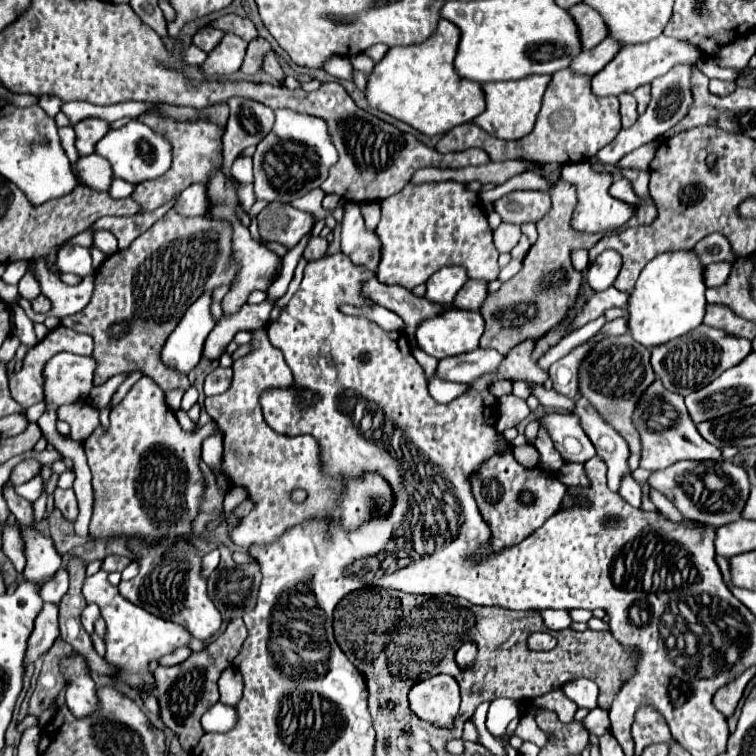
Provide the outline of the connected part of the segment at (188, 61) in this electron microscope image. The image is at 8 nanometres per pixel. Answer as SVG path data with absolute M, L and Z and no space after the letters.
M190 46L190 48L184 50L182 60L184 60L186 66L200 66L200 64L206 60L206 52L202 52L202 50L196 48L196 46Z

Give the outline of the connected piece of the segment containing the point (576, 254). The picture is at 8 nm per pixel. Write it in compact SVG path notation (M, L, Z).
M580 248L580 250L574 250L572 252L572 266L576 270L584 270L588 266L588 250Z

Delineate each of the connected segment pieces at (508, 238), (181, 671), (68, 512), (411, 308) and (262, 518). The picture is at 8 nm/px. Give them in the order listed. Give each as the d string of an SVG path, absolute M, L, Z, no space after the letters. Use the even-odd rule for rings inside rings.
M502 222L494 230L494 246L498 252L510 252L518 244L518 240L520 240L520 226Z
M234 618L224 630L224 634L220 634L212 644L208 644L208 648L200 652L192 652L192 656L186 658L182 664L168 666L168 668L158 666L154 670L154 680L156 680L154 690L160 702L160 718L168 728L172 728L178 734L178 740L184 750L190 750L192 746L196 746L196 742L204 734L200 726L200 718L208 708L212 708L218 702L216 682L220 674L232 666L234 656L238 656L246 636L248 636L248 630L246 630L244 620Z
M56 488L56 492L54 492L54 504L56 504L56 508L68 520L76 520L76 516L78 516L78 504L76 504L74 490L60 490L60 488Z
M376 278L366 280L366 284L362 286L362 292L366 292L366 296L370 296L370 300L374 300L374 304L388 308L388 310L396 312L398 316L402 316L402 320L408 326L406 328L408 334L414 334L414 328L422 320L442 314L442 308L438 304L432 304L426 298L418 298L406 288L380 284Z
M264 328L254 332L254 350L234 362L234 378L224 394L206 398L206 410L218 424L223 436L222 470L230 488L244 488L246 498L254 502L254 508L240 524L228 530L228 538L240 546L268 544L274 536L280 536L292 524L301 524L306 518L332 514L346 530L358 528L364 520L382 516L392 506L392 492L384 478L378 474L366 474L360 480L352 480L344 486L340 480L322 476L320 472L320 448L312 436L280 436L264 422L260 396L270 388L292 388L294 376L286 364L282 352L274 350L268 342ZM296 488L306 490L304 502L294 502L292 492Z

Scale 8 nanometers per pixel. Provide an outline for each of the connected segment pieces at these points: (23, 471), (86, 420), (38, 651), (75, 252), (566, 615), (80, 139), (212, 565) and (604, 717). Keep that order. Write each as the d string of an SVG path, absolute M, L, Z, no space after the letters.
M24 460L24 462L20 462L20 464L12 470L10 482L12 482L12 484L24 484L24 482L36 478L36 476L40 474L40 468L42 468L40 462L36 462L36 460Z
M78 402L78 404L66 404L60 408L58 412L58 420L64 420L66 424L70 424L70 438L72 440L86 440L86 436L90 436L90 432L94 432L94 428L98 428L100 418L98 418L98 410L88 406L86 402Z
M44 604L26 646L26 666L36 662L42 654L46 654L56 638L58 638L58 606Z
M62 246L56 258L56 266L60 272L74 272L78 276L88 276L92 272L92 256L90 248L84 246Z
M542 610L540 614L544 616L544 622L552 630L562 630L562 628L568 628L572 624L570 612L566 612L566 610Z
M90 116L74 124L74 130L76 130L76 148L82 156L86 156L86 154L92 154L98 140L102 140L108 134L110 124L102 118Z
M218 549L206 554L202 560L202 576L208 578L220 563L220 553Z
M594 708L594 710L586 716L586 720L584 720L582 724L584 724L592 734L602 736L602 734L608 732L608 712L602 710L602 708Z

